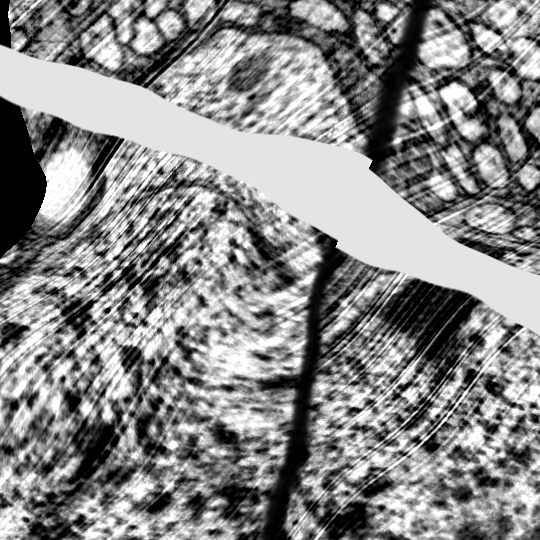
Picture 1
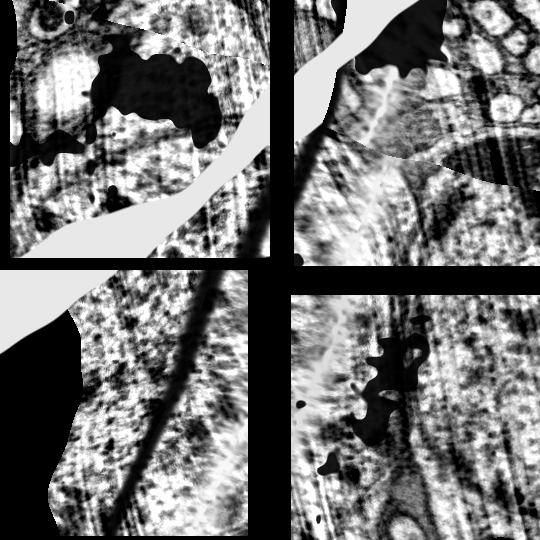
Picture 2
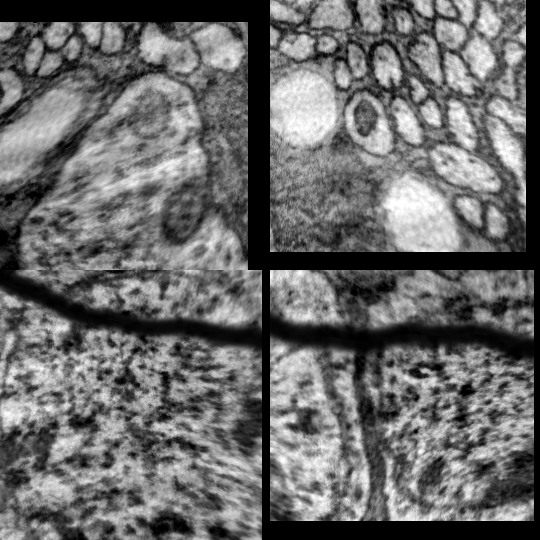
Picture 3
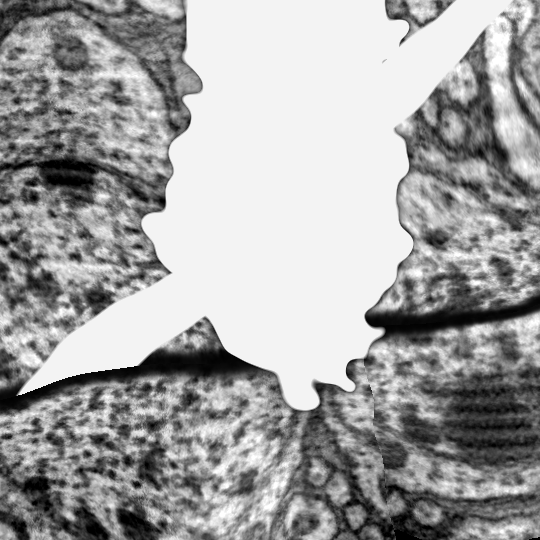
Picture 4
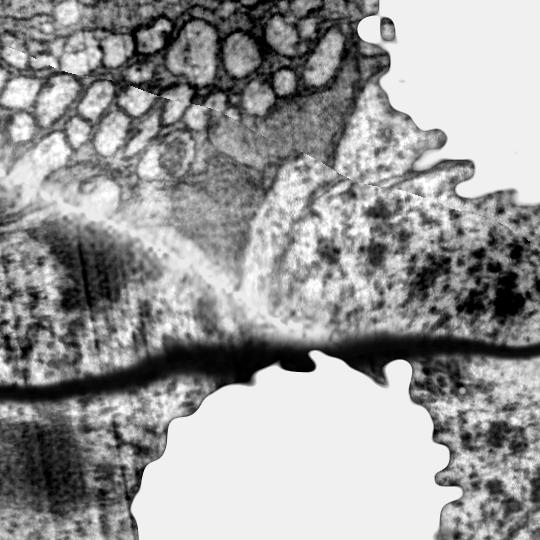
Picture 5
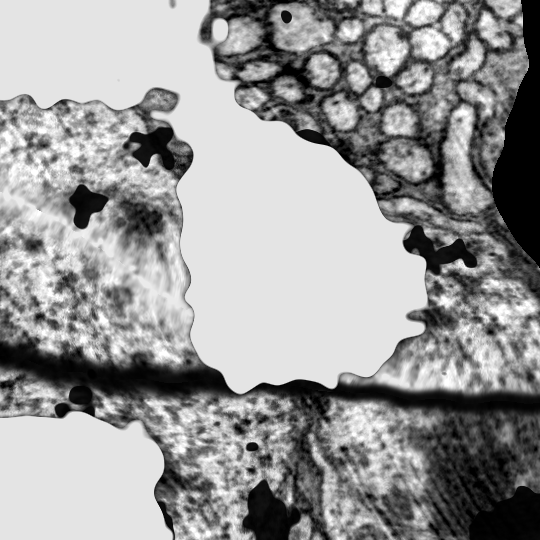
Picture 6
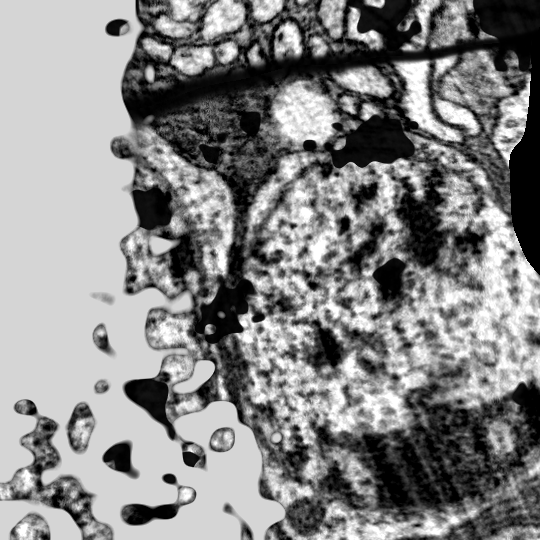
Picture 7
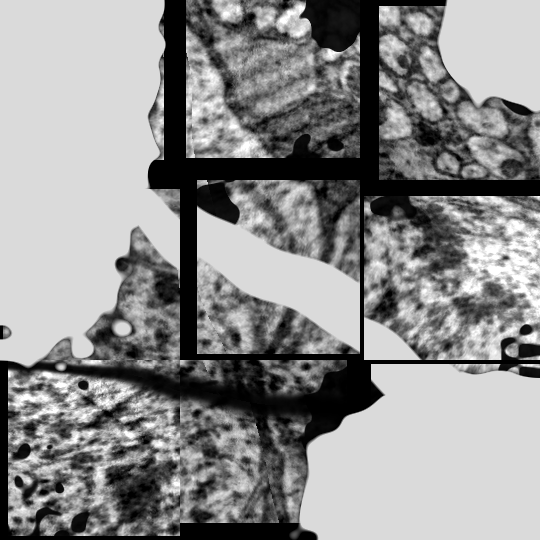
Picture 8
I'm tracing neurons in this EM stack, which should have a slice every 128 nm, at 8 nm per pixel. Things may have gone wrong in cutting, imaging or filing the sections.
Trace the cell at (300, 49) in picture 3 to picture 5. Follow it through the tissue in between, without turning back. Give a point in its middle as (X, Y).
(257, 98)

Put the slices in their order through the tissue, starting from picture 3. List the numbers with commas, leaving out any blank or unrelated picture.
3, 7, 4, 6, 8, 2, 5, 1

